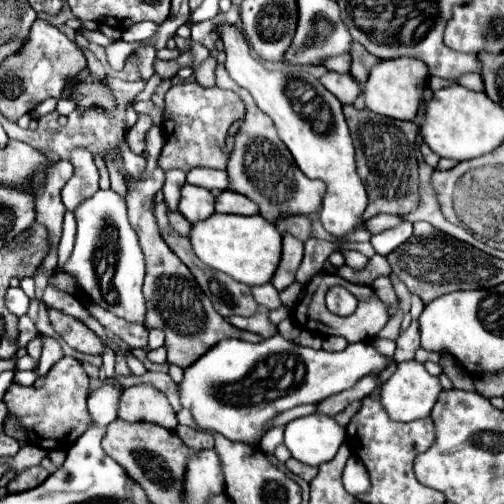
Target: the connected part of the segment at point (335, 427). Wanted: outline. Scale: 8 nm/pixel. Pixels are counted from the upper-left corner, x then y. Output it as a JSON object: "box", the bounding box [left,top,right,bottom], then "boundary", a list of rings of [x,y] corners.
{"box":[285,414,345,466],"boundary":[[[309,414],[285,424],[285,446],[303,464],[319,466],[331,460],[345,442],[345,428],[331,416]]]}

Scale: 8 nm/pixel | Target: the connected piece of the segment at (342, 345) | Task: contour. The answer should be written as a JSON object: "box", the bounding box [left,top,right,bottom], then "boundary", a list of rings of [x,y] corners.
{"box":[323,336,347,350],"boundary":[[[327,336],[323,338],[323,350],[345,350],[347,348],[347,342],[343,338],[337,338],[337,336]]]}

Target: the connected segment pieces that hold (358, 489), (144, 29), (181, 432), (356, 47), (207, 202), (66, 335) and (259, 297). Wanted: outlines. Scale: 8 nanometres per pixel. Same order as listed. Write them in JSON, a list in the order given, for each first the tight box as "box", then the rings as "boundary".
[{"box":[343,456,371,496],"boundary":[[[351,456],[347,460],[347,464],[345,464],[345,470],[343,470],[343,486],[353,496],[359,496],[359,494],[367,492],[369,486],[371,486],[371,480],[369,480],[367,470],[363,468],[363,462],[357,460],[355,456]]]},{"box":[121,22,159,42],"boundary":[[[139,22],[139,24],[133,24],[129,30],[123,32],[121,40],[125,42],[133,42],[133,40],[147,40],[147,38],[153,38],[159,30],[159,24],[151,24],[151,22]]]},{"box":[175,426,213,448],"boundary":[[[177,426],[175,428],[177,436],[189,446],[189,448],[213,448],[213,436],[205,430],[195,430],[195,428],[187,428],[187,426]]]},{"box":[351,44,379,84],"boundary":[[[353,44],[351,48],[351,56],[353,56],[353,64],[351,64],[351,76],[355,80],[359,80],[361,84],[367,82],[367,76],[371,72],[371,68],[379,62],[377,56],[371,56],[371,52],[367,52],[361,44]]]},{"box":[179,184,215,222],"boundary":[[[185,184],[183,186],[183,194],[181,194],[181,204],[179,204],[179,210],[181,214],[189,220],[189,222],[201,222],[201,220],[207,220],[215,208],[215,198],[213,194],[207,190],[207,188],[201,188],[201,186],[191,186],[191,184]]]},{"box":[49,308,103,354],"boundary":[[[49,308],[49,320],[51,320],[53,328],[59,332],[59,336],[71,348],[85,352],[85,354],[101,354],[103,352],[99,336],[95,336],[81,320],[73,318],[61,310],[55,310],[55,308]]]},{"box":[251,284,283,310],"boundary":[[[263,284],[263,286],[255,286],[251,288],[253,296],[257,300],[257,304],[261,304],[267,310],[277,310],[283,306],[281,298],[279,298],[279,290],[275,290],[271,284]]]}]

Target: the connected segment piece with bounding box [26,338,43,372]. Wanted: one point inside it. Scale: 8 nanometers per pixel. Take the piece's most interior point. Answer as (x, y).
(34, 348)

